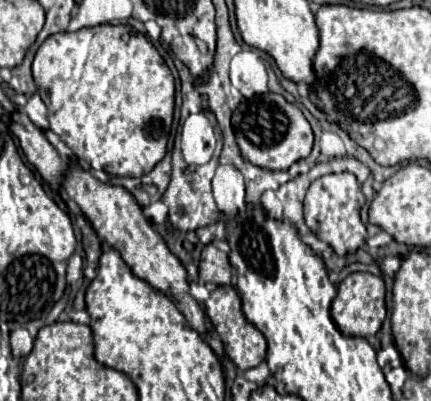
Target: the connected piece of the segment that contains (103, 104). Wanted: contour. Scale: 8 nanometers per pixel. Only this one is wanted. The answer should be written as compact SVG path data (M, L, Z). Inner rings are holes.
M97 25L47 37L33 59L33 79L49 109L49 129L95 171L105 171L111 177L141 177L165 157L173 123L175 81L151 41L133 33L129 25Z

